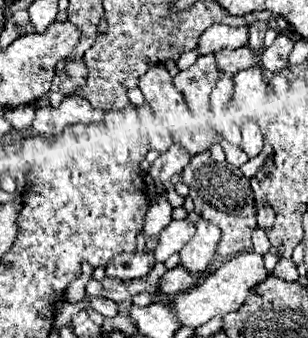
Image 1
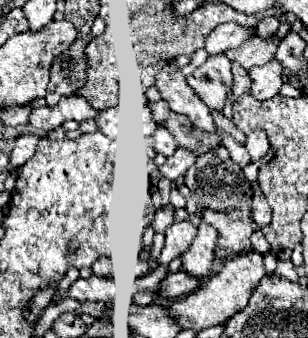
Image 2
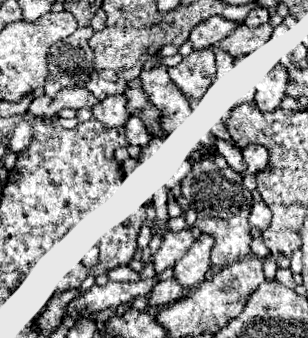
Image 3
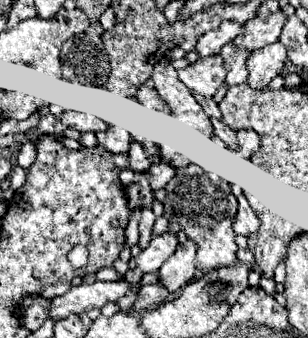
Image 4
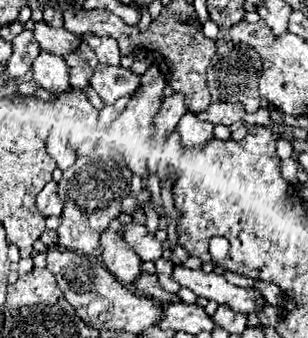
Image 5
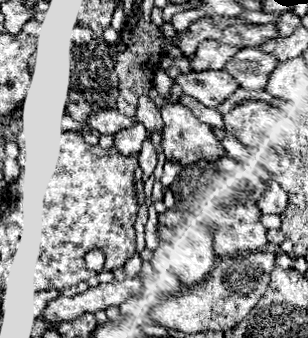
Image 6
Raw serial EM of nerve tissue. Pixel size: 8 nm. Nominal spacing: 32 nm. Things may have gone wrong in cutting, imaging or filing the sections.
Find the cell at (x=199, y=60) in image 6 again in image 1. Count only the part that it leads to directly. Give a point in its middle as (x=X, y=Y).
(x=218, y=37)

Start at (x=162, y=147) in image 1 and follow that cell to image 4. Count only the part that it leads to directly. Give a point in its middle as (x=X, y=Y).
(x=139, y=161)

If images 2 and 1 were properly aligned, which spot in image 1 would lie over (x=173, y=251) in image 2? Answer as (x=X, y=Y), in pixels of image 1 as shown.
(x=168, y=250)

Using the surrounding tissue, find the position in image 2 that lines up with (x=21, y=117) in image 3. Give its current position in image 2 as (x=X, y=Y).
(x=22, y=127)

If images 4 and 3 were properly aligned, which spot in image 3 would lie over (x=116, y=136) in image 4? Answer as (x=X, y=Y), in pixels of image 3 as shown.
(x=110, y=111)

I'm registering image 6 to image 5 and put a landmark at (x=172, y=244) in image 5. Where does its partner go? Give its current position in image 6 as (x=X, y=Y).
(x=141, y=255)

